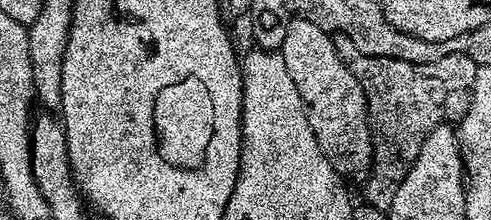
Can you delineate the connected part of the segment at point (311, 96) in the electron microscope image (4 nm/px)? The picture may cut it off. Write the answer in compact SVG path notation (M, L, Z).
M293 16L286 27L286 39L278 52L286 59L286 67L290 71L290 79L294 79L294 87L298 87L298 95L302 95L302 103L308 112L310 127L314 131L314 139L318 139L318 147L324 157L341 175L347 173L367 174L372 168L372 129L368 126L368 100L352 74L349 62L340 58L336 50L333 34L310 23L310 19Z

